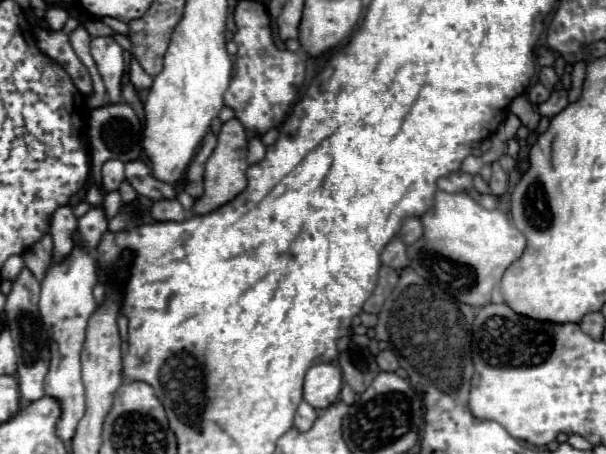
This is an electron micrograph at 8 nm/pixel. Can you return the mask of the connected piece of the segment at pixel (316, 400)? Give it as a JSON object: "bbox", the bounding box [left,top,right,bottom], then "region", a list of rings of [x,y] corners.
{"bbox":[304,364,342,408],"region":[[[316,364],[304,376],[304,400],[314,408],[328,408],[338,400],[342,372],[336,364]]]}

